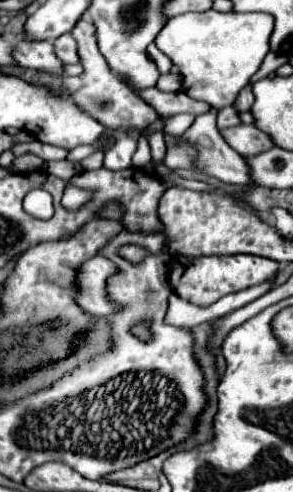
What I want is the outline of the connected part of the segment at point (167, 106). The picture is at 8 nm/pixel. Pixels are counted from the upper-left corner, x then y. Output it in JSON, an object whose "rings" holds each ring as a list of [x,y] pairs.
{"rings":[[[154,87],[142,90],[139,96],[149,105],[154,106],[154,110],[160,116],[176,116],[180,112],[204,114],[210,110],[210,106],[206,102],[198,102],[184,92],[166,93]]]}

